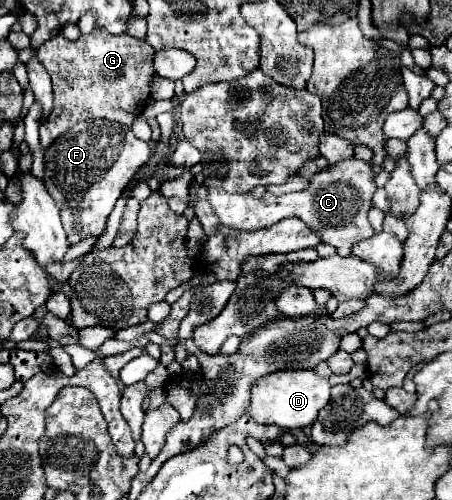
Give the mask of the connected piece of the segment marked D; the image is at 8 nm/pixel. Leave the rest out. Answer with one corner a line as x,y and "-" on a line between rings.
287,369
271,373
251,389
251,417
259,423
275,423
283,429
301,429
317,419
317,413
331,399
331,383
315,369

